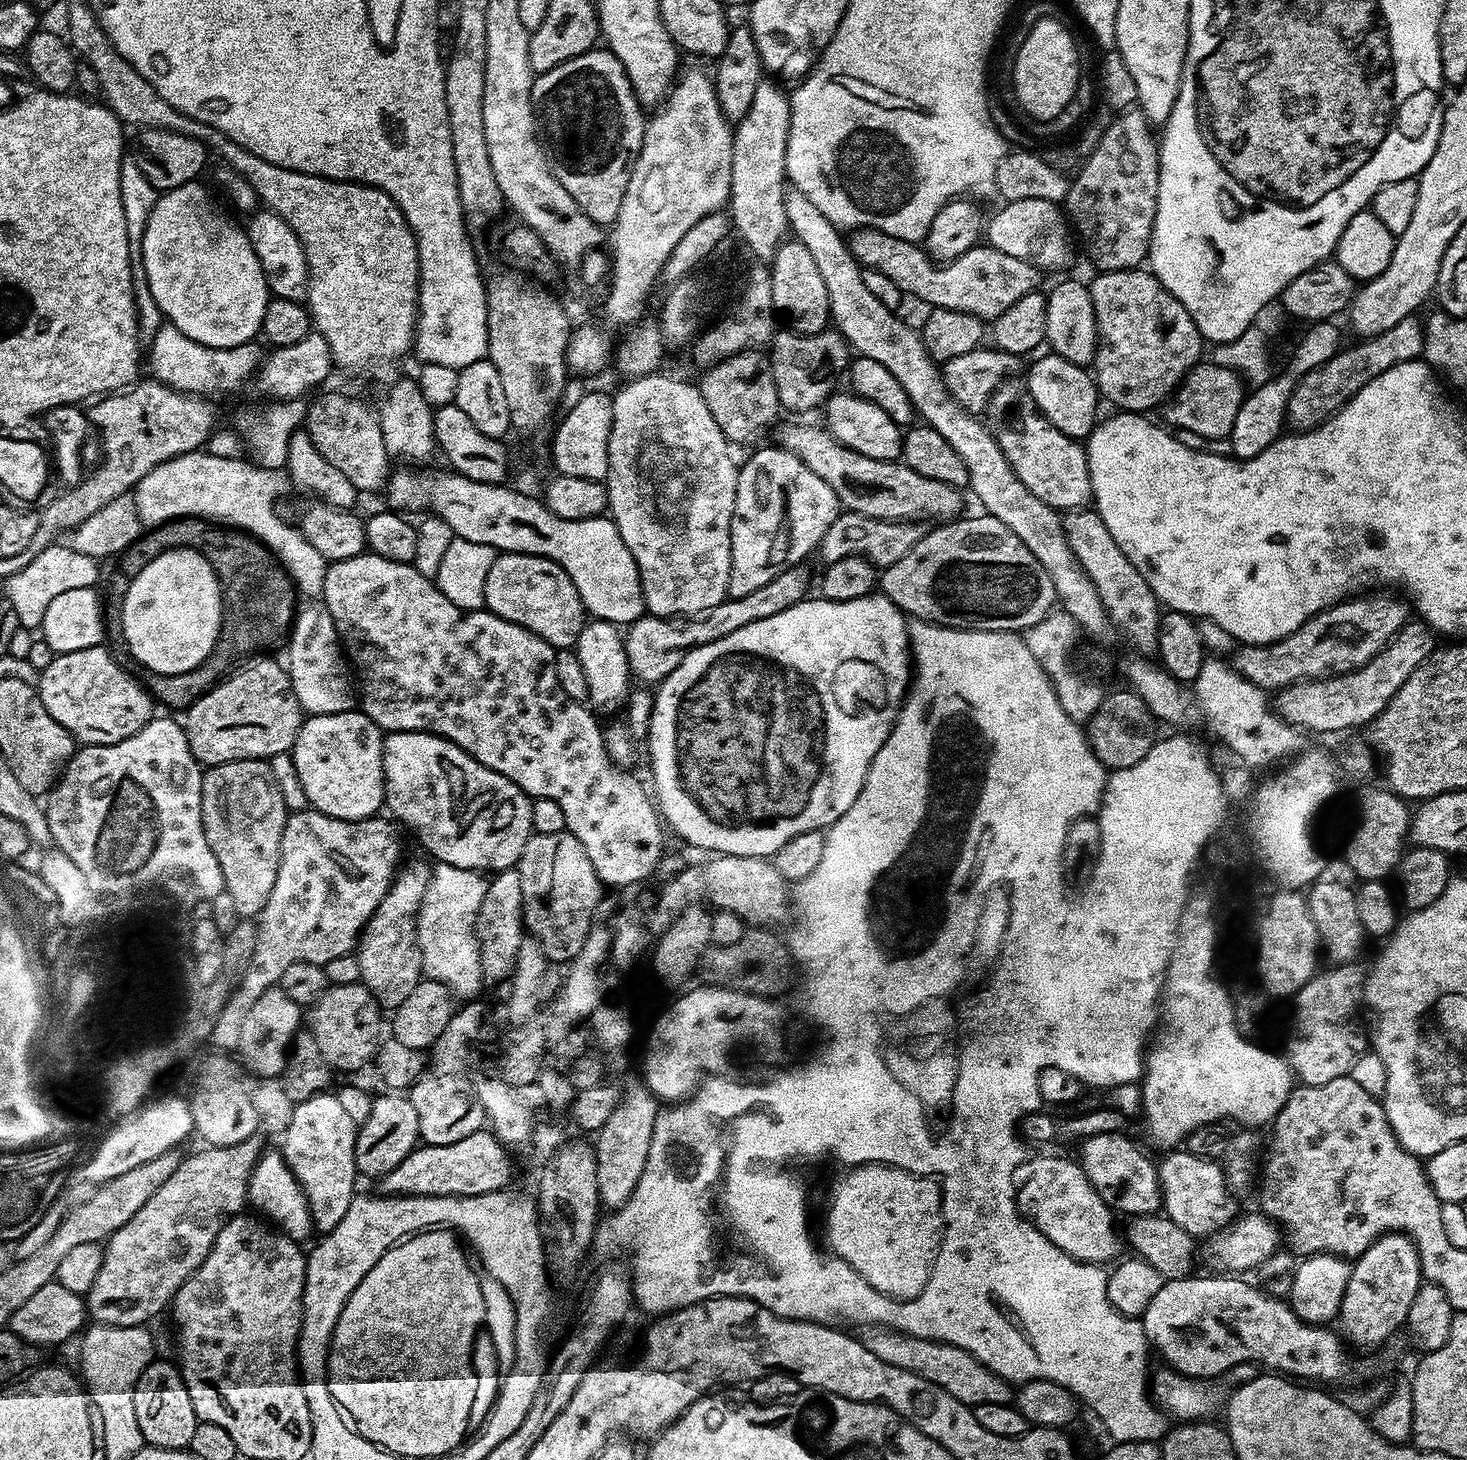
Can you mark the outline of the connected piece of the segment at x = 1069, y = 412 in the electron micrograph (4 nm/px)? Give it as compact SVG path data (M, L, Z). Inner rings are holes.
M1055 354L1048 356L1037 355L1032 365L1028 368L1026 383L1030 398L1038 406L1038 410L1062 434L1071 440L1083 441L1092 433L1098 423L1096 416L1096 400L1098 389L1093 376L1087 367L1066 362L1066 358ZM1040 356L1040 357L1039 357Z

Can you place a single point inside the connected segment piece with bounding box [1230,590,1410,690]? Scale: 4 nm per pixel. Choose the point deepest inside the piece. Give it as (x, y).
(1340, 639)

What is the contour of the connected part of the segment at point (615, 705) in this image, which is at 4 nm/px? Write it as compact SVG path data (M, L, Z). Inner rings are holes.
M594 618L587 621L574 645L574 653L578 658L588 698L589 705L599 714L612 714L625 707L631 693L632 675L626 658L623 633L613 625L608 618Z

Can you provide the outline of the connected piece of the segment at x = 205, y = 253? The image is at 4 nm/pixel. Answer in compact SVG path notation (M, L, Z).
M199 179L161 192L142 238L150 292L167 323L206 347L236 347L257 339L270 299L267 280L245 229L216 209Z

